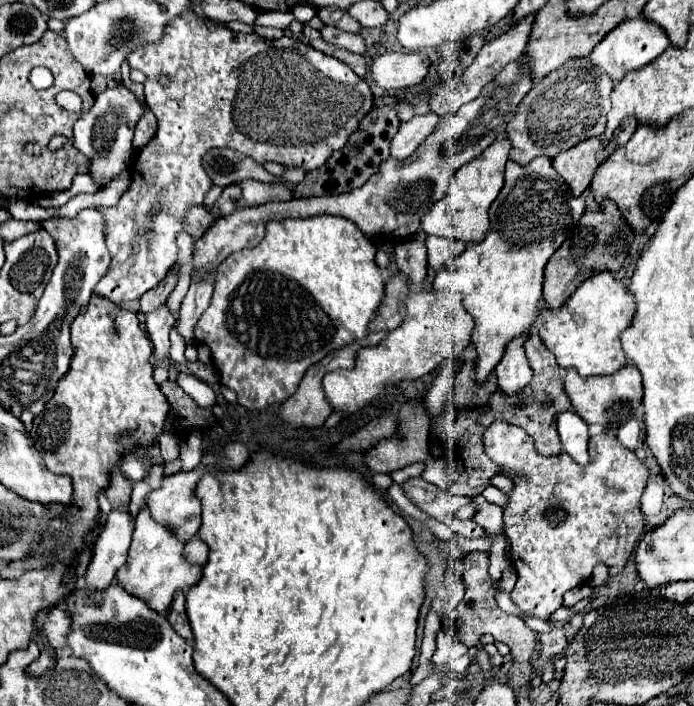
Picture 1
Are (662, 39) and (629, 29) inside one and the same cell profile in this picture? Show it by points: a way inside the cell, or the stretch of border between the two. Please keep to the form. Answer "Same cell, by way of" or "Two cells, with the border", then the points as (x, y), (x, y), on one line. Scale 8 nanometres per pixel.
Same cell, by way of (646, 38)

